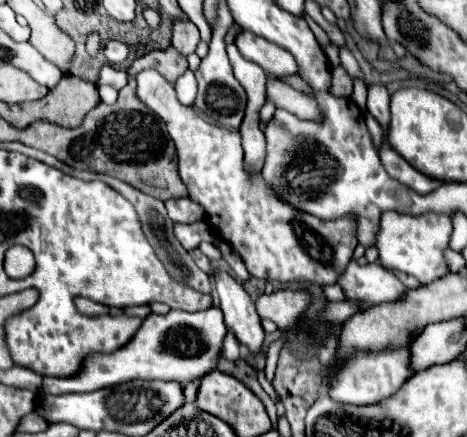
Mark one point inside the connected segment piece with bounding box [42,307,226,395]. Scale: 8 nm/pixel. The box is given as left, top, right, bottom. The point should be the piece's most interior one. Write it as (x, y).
(178, 346)

